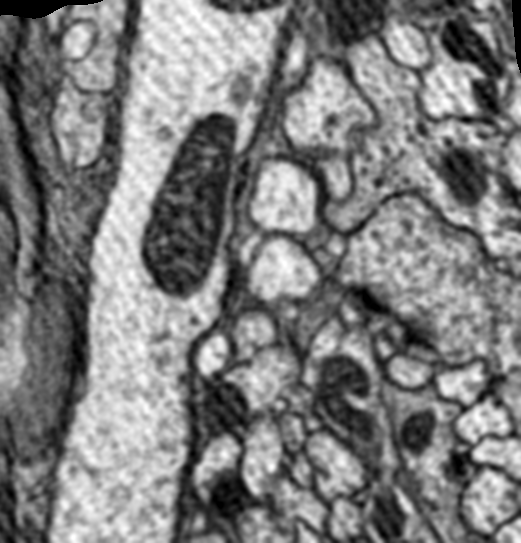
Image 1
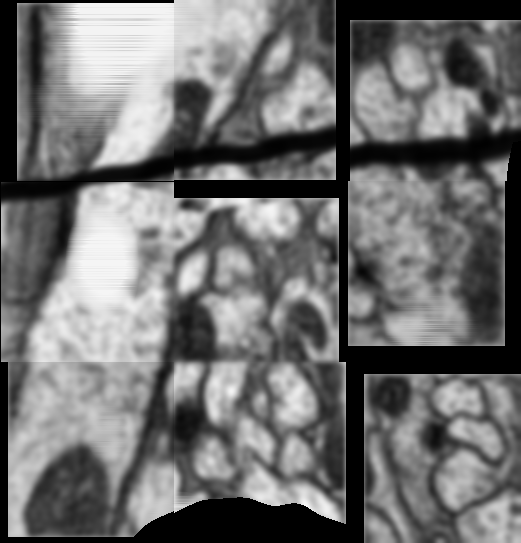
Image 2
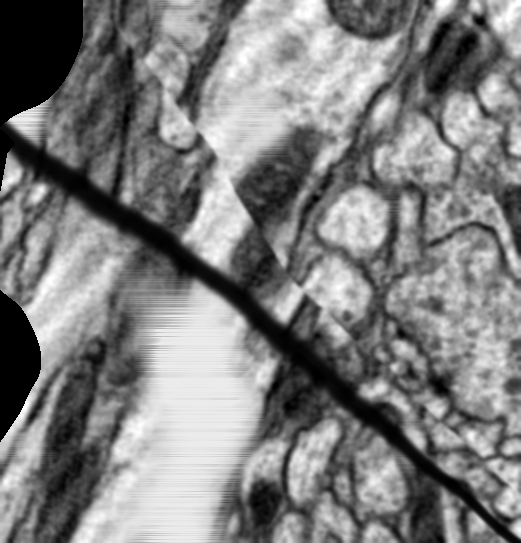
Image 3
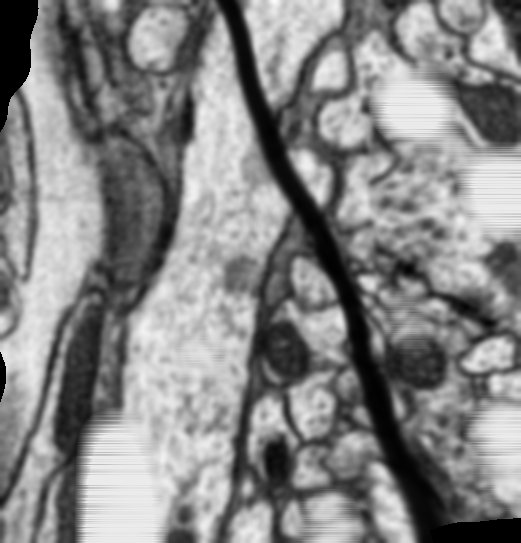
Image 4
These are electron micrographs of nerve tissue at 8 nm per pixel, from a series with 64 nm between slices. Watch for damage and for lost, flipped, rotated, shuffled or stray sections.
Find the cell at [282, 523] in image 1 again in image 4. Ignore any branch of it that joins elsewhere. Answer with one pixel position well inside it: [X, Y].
[357, 444]

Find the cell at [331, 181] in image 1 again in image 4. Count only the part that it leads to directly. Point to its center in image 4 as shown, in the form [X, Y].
[363, 204]

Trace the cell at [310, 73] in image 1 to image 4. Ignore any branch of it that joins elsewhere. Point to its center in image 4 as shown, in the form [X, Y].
[371, 77]

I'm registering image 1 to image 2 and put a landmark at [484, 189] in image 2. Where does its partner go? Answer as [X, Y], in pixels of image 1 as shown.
[518, 237]

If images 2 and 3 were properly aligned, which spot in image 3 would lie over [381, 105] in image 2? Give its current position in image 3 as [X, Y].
[467, 121]

